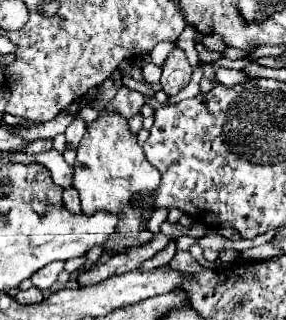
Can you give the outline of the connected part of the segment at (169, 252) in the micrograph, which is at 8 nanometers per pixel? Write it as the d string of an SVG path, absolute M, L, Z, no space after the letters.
M172 239L169 242L169 245L163 249L163 251L160 251L155 255L153 258L145 261L141 267L139 267L139 271L148 271L157 267L160 267L162 265L167 265L170 260L174 257L176 253L177 247L175 240Z

